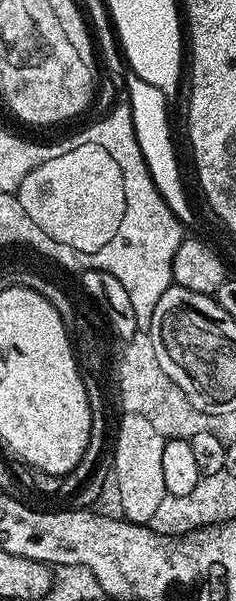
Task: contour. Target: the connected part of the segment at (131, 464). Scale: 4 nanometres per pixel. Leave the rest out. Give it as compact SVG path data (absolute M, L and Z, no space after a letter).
M124 412L120 425L114 432L114 451L112 452L112 469L116 476L116 492L120 495L120 508L123 519L134 524L148 524L151 514L157 509L166 493L166 482L162 482L160 450L165 436L158 434L154 426L142 418L142 414Z

